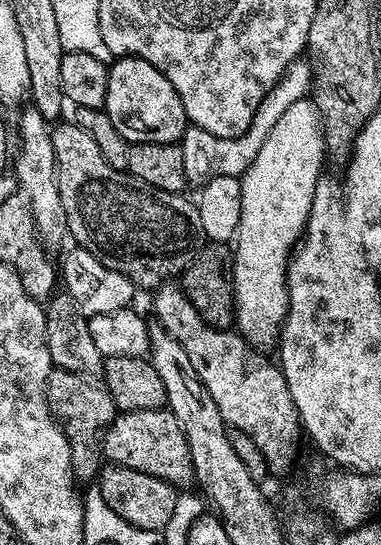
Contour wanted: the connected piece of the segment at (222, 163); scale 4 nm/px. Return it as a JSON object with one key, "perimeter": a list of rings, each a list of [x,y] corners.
{"perimeter":[[[307,61],[291,62],[284,75],[274,84],[274,88],[270,88],[270,92],[266,92],[262,104],[258,104],[258,112],[254,112],[254,120],[250,124],[250,128],[246,128],[246,132],[242,132],[242,136],[237,138],[214,136],[202,128],[189,125],[178,143],[184,153],[188,183],[199,188],[210,180],[214,180],[214,176],[234,176],[235,178],[243,176],[246,168],[250,168],[254,156],[258,156],[258,148],[262,148],[266,136],[270,136],[274,124],[278,124],[282,112],[286,112],[286,108],[290,108],[290,104],[294,104],[294,100],[309,97],[313,81],[314,70]]]}

